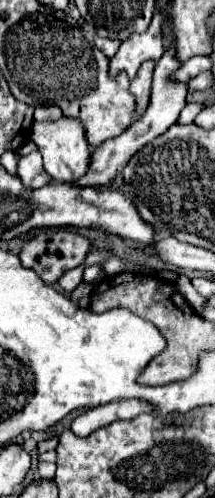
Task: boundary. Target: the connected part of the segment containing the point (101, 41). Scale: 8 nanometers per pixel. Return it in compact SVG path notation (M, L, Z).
M97 38L95 44L97 44L97 48L101 48L101 52L103 52L107 58L111 58L111 56L117 52L117 48L119 48L119 42L107 40L107 38Z

